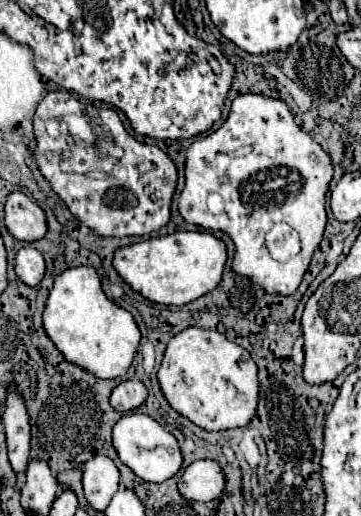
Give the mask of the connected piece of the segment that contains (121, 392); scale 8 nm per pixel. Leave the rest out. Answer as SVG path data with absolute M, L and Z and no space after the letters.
M125 380L111 394L111 406L119 412L131 412L147 400L147 386L141 380Z

